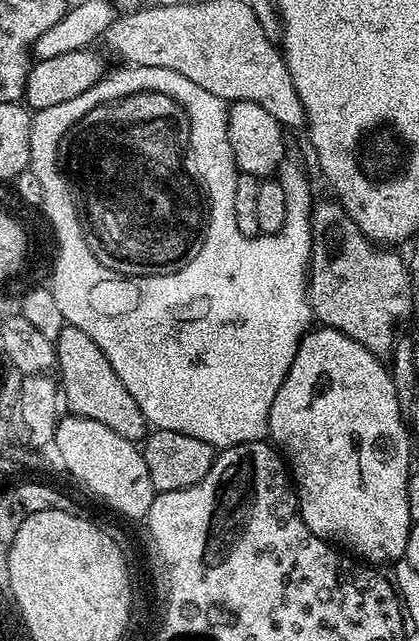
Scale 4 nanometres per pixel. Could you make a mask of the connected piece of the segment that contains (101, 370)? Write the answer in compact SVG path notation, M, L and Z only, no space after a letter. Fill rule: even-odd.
M65 324L62 334L58 334L54 343L56 368L62 381L62 400L67 411L74 416L102 422L102 426L114 430L118 438L126 438L133 442L143 441L150 431L149 422L142 414L138 402L130 398L130 390L122 386L122 378L114 374L110 358L106 358L106 354L98 350L94 338L82 334L82 330L78 330L73 324Z

